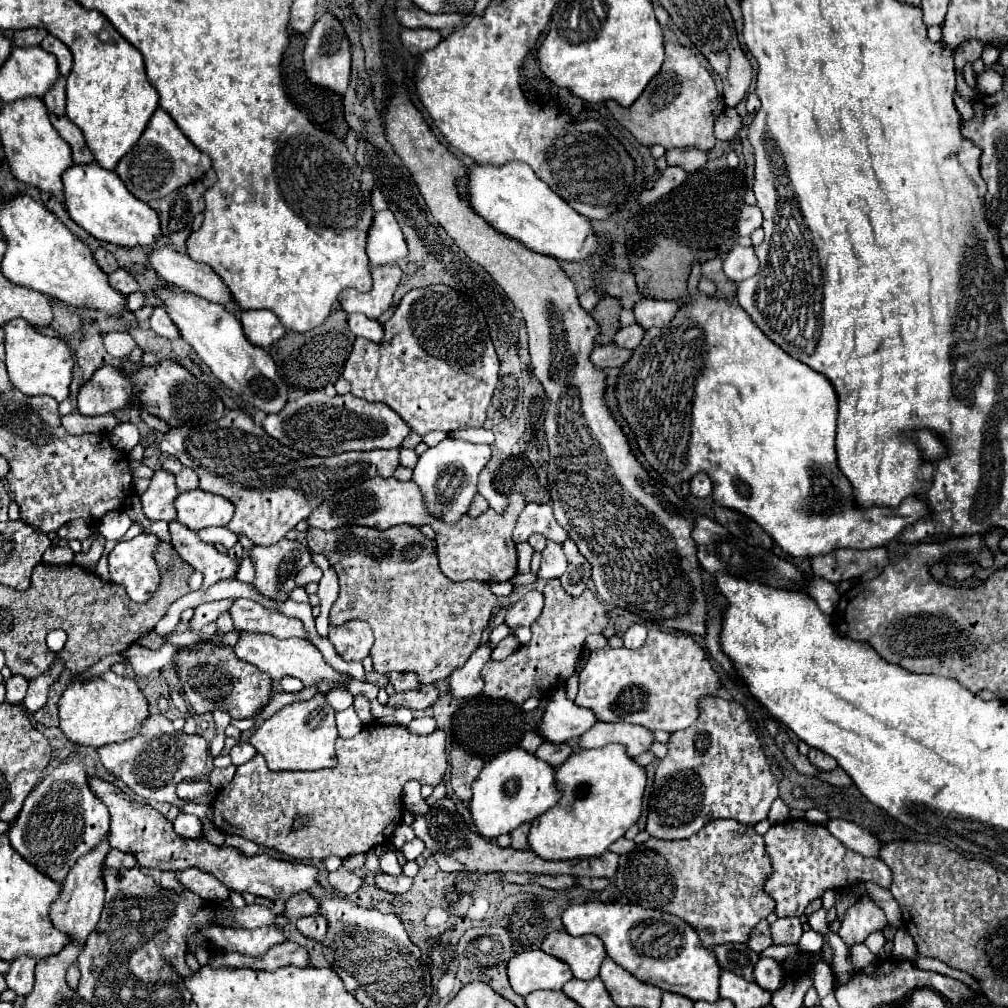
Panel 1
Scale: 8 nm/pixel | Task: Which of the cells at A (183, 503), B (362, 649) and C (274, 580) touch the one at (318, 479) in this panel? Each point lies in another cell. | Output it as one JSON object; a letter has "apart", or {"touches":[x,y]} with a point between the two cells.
{"A":{"touches":[225,498]},"B":"apart","C":{"touches":[270,544]}}

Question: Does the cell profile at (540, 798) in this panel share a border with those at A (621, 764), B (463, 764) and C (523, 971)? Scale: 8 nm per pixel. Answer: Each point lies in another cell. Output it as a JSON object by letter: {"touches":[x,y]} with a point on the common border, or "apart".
{"A":{"touches":[556,802]},"B":{"touches":[472,784]},"C":"apart"}

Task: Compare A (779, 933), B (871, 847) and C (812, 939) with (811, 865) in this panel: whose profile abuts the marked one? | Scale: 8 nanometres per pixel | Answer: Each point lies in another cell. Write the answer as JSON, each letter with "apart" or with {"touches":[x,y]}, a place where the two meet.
{"A":{"touches":[788,916]},"B":{"touches":[846,846]},"C":"apart"}

